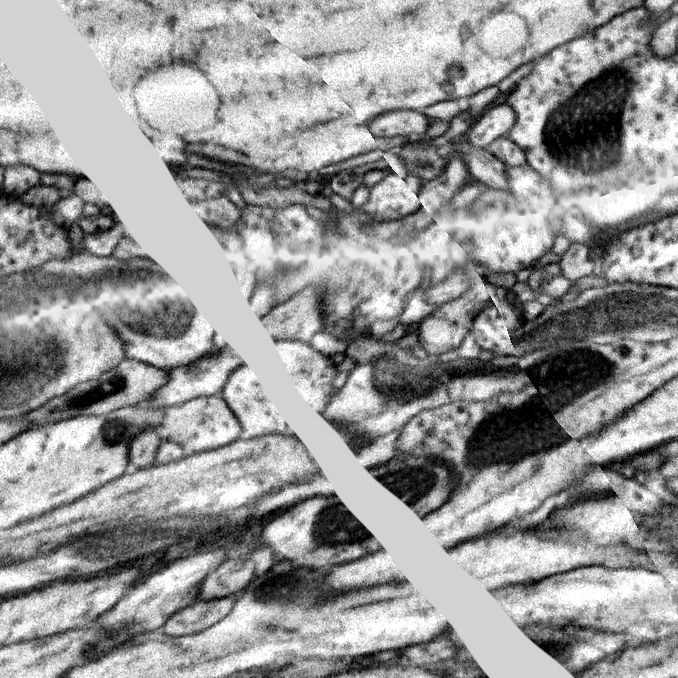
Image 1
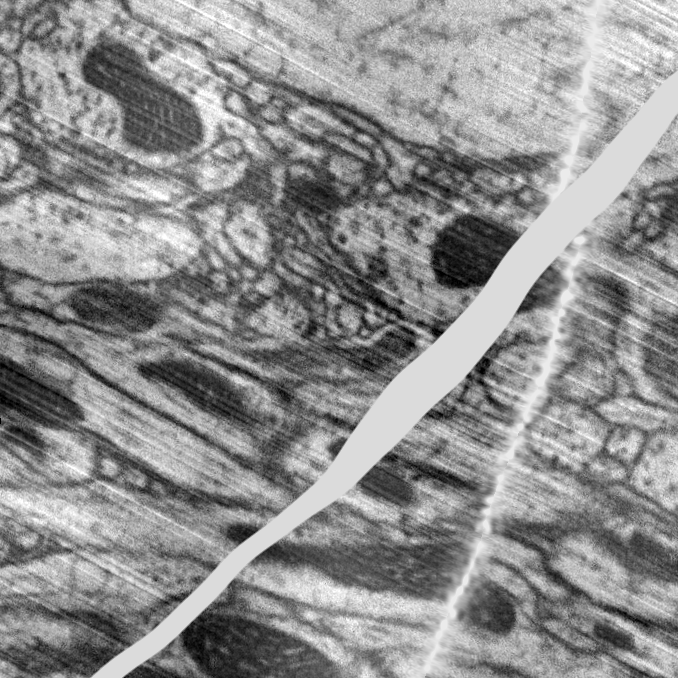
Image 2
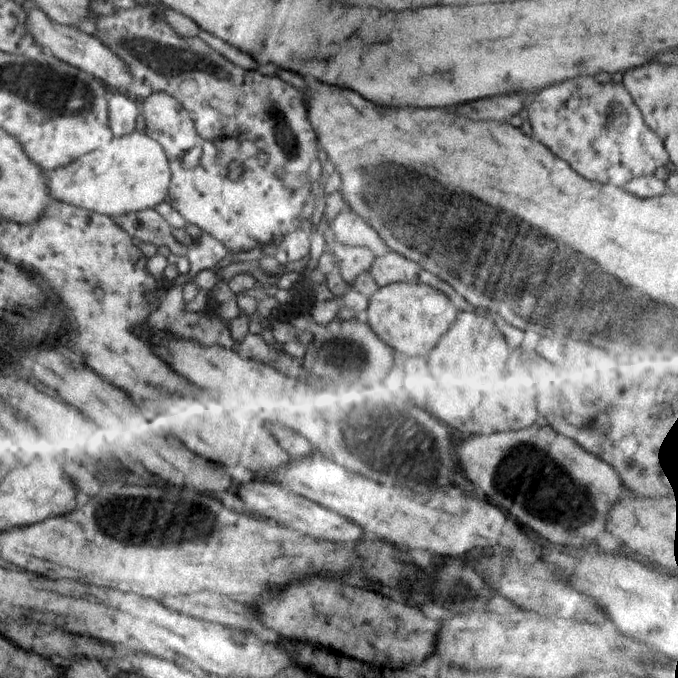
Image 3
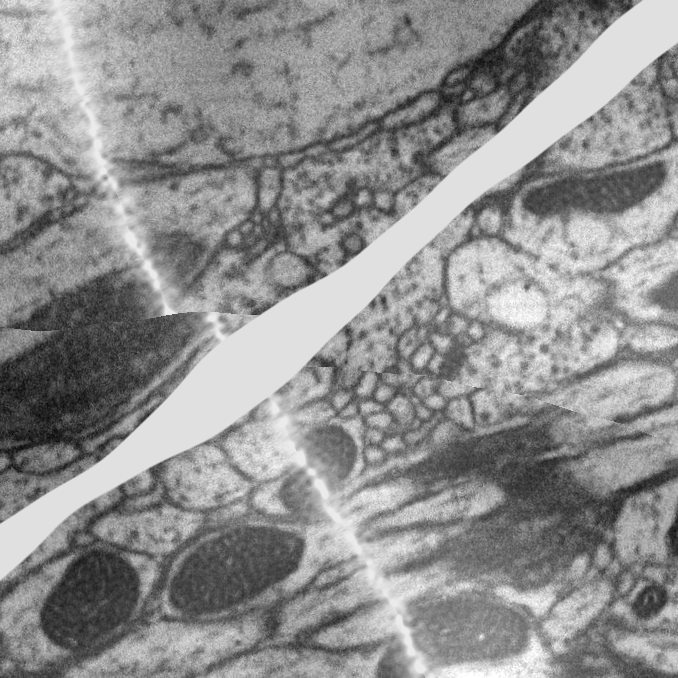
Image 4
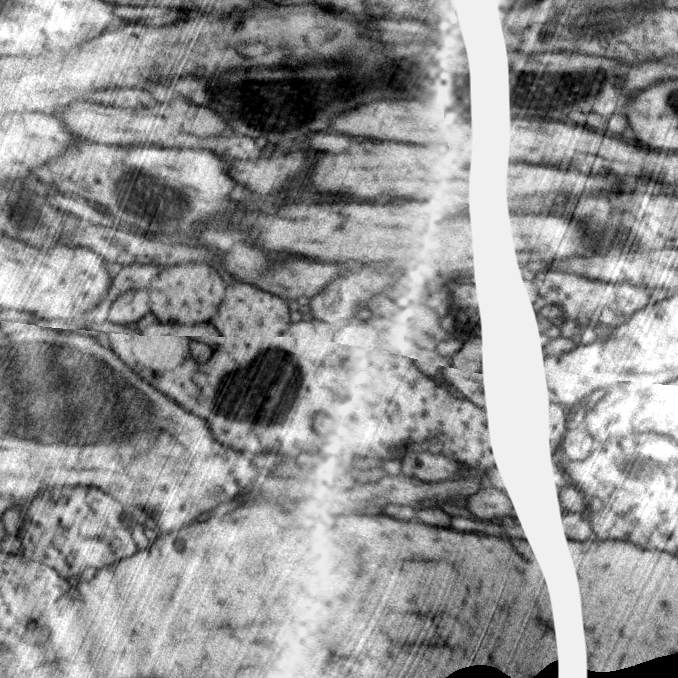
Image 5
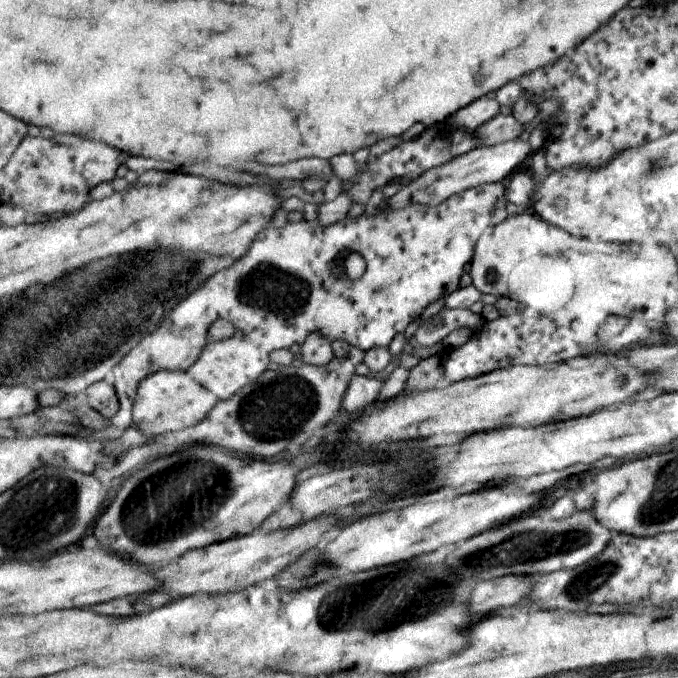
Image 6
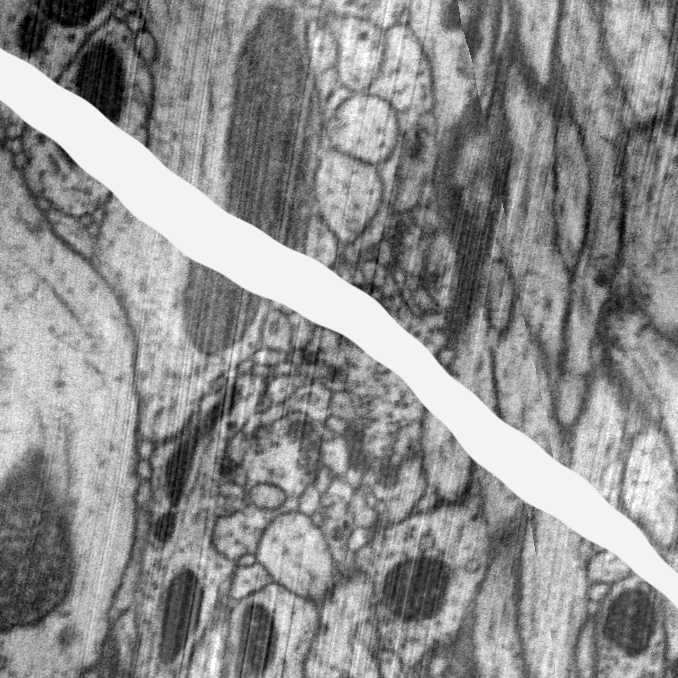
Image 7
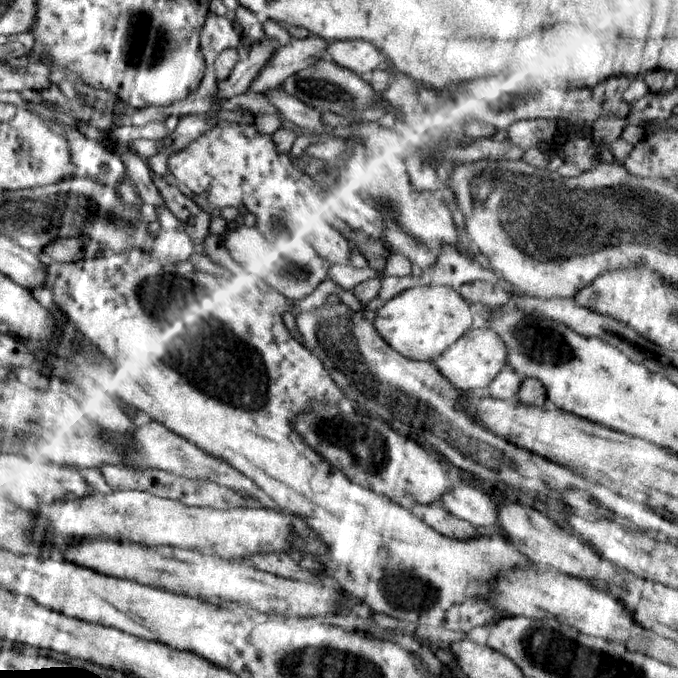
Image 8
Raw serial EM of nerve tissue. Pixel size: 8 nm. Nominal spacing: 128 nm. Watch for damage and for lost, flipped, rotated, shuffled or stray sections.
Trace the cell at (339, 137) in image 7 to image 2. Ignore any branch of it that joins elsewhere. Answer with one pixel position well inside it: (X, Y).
(566, 435)

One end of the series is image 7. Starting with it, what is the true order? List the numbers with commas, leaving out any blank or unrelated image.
7, 3, 4, 6, 5, 2, 1, 8

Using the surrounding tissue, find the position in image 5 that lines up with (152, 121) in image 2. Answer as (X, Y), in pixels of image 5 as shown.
(658, 458)

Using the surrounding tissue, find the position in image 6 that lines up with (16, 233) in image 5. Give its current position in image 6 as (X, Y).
(15, 503)

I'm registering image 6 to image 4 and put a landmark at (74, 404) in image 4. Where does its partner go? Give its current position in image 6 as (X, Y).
(58, 345)

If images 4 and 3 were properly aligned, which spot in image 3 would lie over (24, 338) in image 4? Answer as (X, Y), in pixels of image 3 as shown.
(619, 254)

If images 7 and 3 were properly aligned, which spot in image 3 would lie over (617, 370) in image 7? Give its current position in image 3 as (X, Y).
(170, 506)

